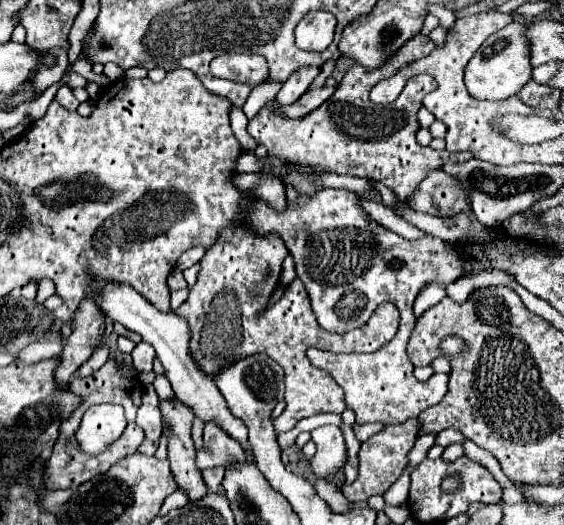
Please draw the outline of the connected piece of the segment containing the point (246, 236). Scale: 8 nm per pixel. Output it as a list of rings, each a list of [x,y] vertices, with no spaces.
[[[241,226],[229,228],[219,242],[205,252],[199,278],[189,290],[187,302],[177,310],[177,314],[189,322],[193,358],[209,376],[217,374],[227,364],[257,352],[267,354],[283,366],[287,406],[283,414],[273,420],[277,432],[293,430],[301,418],[319,413],[341,414],[346,408],[343,389],[325,371],[309,362],[305,356],[307,348],[345,354],[375,352],[395,336],[399,320],[399,312],[393,304],[381,304],[361,328],[345,334],[331,334],[317,324],[309,296],[299,278],[285,290],[283,298],[269,308],[285,256],[287,248],[275,233],[255,236]]]

